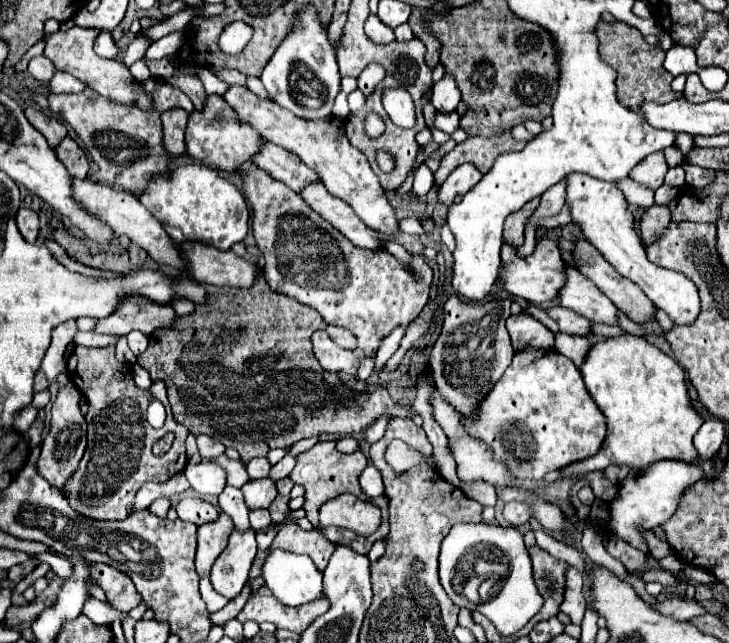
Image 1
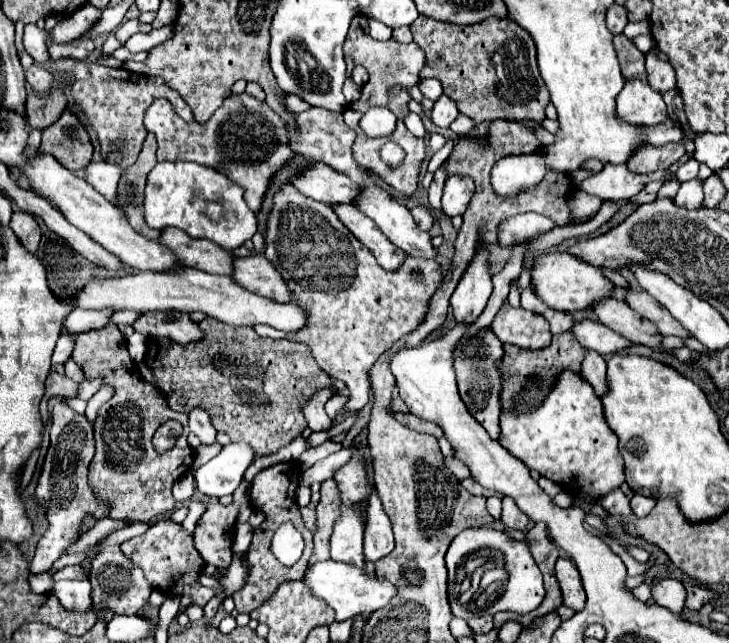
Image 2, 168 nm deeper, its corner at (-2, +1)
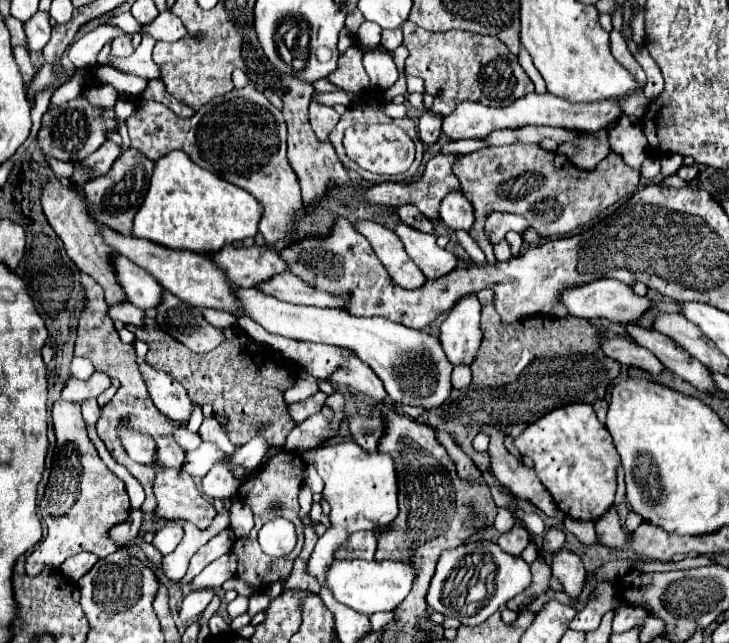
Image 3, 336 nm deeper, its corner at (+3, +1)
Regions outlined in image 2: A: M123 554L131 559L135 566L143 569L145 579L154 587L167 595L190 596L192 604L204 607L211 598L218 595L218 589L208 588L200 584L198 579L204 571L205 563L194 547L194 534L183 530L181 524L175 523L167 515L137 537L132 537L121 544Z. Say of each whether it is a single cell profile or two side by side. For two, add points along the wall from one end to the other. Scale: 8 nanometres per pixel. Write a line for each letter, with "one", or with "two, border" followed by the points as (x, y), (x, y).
A: one

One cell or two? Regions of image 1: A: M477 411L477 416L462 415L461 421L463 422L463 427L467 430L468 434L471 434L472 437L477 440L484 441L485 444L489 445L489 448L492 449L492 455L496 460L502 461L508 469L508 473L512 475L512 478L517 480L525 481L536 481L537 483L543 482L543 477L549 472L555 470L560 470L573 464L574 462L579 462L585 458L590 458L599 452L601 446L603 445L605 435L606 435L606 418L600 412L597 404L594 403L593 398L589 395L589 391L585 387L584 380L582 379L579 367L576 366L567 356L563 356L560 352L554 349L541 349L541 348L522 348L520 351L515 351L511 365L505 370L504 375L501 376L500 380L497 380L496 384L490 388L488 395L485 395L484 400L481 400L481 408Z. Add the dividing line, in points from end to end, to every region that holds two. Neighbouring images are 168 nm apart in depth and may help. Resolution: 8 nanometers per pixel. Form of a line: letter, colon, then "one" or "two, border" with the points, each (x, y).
A: one

